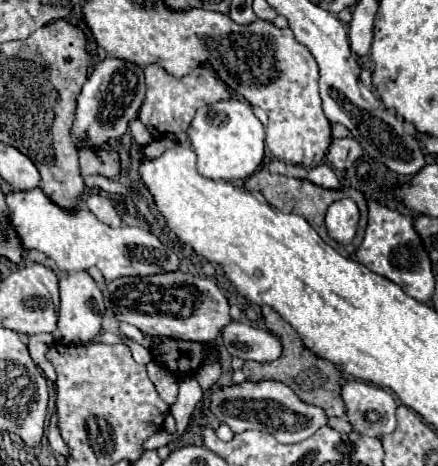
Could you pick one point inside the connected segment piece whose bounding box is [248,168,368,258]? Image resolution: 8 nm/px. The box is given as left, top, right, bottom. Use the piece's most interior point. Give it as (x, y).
(301, 197)

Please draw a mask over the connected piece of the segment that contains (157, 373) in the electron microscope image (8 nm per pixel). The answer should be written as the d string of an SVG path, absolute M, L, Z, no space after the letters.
M150 362L148 366L148 374L150 374L150 378L152 378L152 382L156 384L156 390L158 390L158 394L160 394L160 398L168 404L168 406L172 406L174 402L176 402L176 396L178 396L178 380L176 380L176 376L172 376L172 372L168 372L168 370L164 370L158 362Z

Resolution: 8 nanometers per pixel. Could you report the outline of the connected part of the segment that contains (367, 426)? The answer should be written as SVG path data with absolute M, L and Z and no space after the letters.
M346 380L342 384L340 394L346 402L346 416L348 416L348 422L352 424L352 428L354 428L354 432L358 432L362 436L380 438L384 434L390 434L396 428L396 402L394 402L390 392L386 392L378 386L360 382L360 380Z

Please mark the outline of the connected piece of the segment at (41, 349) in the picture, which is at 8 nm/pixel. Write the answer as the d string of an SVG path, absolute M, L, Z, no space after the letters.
M40 334L40 336L30 336L30 340L28 340L28 350L30 350L30 354L32 354L32 358L34 358L34 362L44 370L44 374L46 374L46 378L50 380L50 382L54 382L54 378L56 378L56 372L52 370L52 366L50 366L50 362L46 360L46 350L52 346L52 338L48 336L48 334Z

